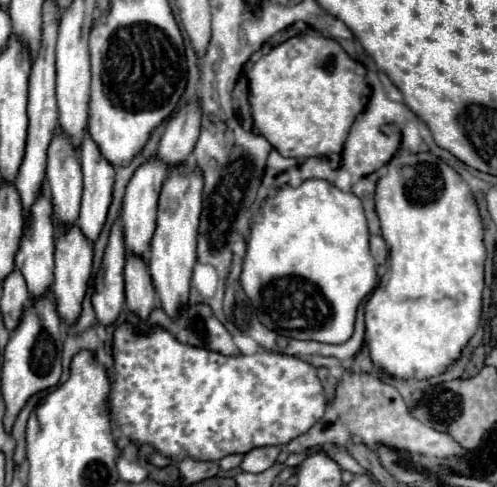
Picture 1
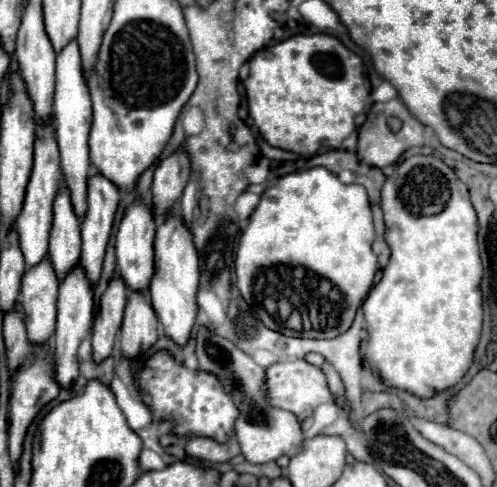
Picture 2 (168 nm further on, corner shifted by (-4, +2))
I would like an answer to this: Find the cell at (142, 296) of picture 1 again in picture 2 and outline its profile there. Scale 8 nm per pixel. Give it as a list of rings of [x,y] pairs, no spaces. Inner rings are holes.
[[[130,291],[122,321],[122,353],[138,357],[158,339],[158,317],[146,293]]]

